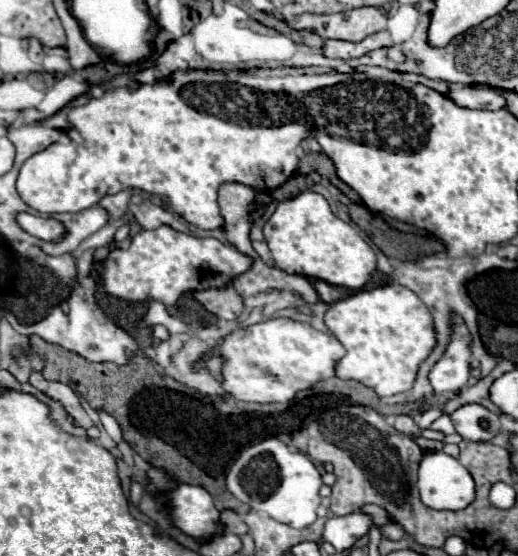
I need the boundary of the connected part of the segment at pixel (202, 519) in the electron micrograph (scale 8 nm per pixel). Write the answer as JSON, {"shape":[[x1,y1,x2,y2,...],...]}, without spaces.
{"shape":[[180,484,168,494,172,498,172,520,182,532,194,538,208,538,218,532,220,512,202,486]]}

